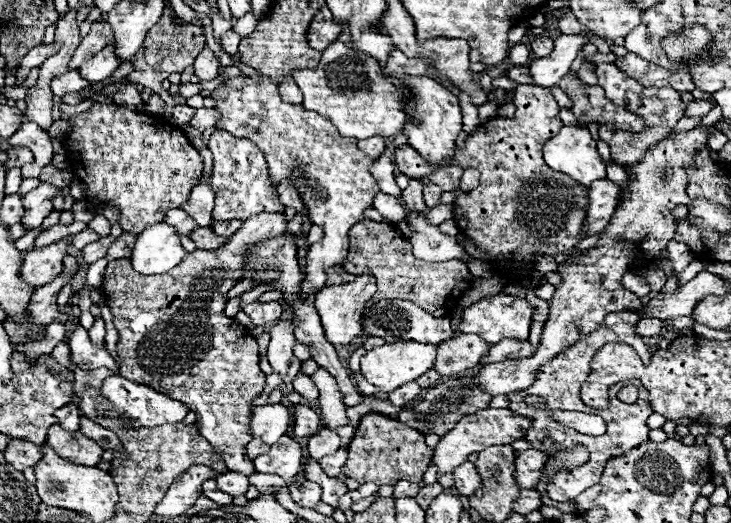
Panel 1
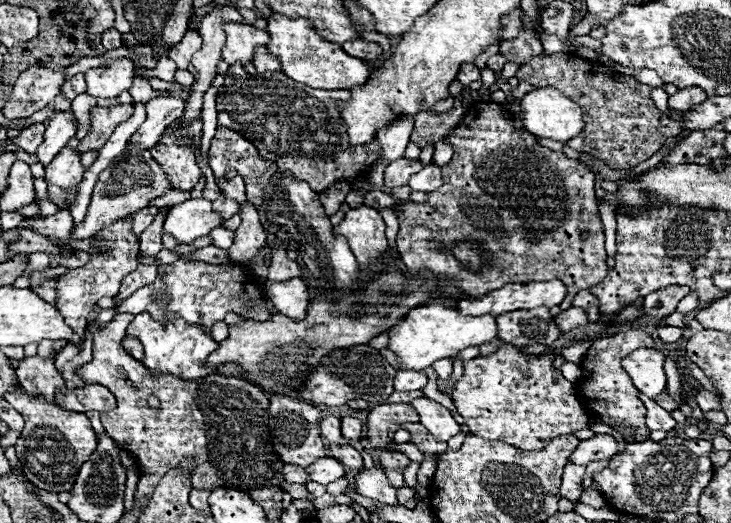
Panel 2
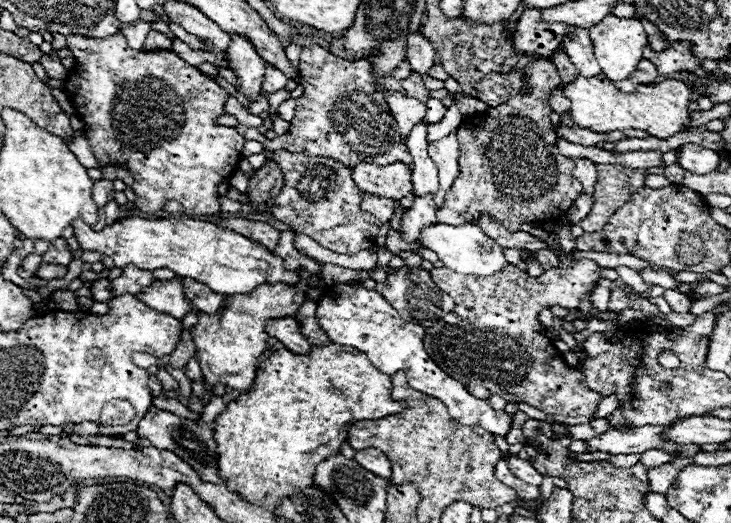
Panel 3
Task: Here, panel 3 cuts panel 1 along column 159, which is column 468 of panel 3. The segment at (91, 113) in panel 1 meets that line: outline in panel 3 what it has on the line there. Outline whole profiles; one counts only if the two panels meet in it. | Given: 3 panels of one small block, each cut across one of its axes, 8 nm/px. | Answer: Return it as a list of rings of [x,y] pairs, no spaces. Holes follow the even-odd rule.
[[[536,60],[522,68],[524,72],[524,92],[520,96],[512,96],[512,100],[500,104],[500,108],[488,108],[480,116],[470,116],[462,120],[456,138],[460,144],[460,172],[446,194],[446,204],[436,212],[438,222],[442,224],[468,224],[474,222],[476,216],[488,214],[504,228],[516,232],[518,226],[526,222],[540,222],[558,218],[568,212],[574,200],[582,194],[582,184],[572,176],[574,160],[566,158],[556,148],[556,134],[550,124],[552,108],[548,106],[548,96],[552,88],[562,86],[558,70],[550,60]]]

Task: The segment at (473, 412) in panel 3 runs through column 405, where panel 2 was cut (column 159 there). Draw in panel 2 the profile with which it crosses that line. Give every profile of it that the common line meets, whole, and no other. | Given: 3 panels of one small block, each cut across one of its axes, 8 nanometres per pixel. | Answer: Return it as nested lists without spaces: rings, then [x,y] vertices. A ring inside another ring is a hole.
[[[148,312],[136,314],[126,328],[126,336],[138,338],[144,346],[144,366],[152,372],[172,374],[178,378],[204,378],[212,374],[212,368],[206,368],[204,362],[210,352],[218,348],[218,342],[198,324],[188,324],[182,318],[174,320],[154,320]]]

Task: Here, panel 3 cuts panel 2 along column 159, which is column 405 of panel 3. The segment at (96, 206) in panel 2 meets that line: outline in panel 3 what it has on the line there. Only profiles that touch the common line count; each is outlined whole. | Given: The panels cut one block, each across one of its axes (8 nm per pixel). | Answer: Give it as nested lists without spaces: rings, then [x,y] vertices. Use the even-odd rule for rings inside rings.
[[[360,162],[352,170],[354,182],[364,192],[386,200],[400,200],[412,194],[412,170],[404,162],[392,162],[388,166]]]

